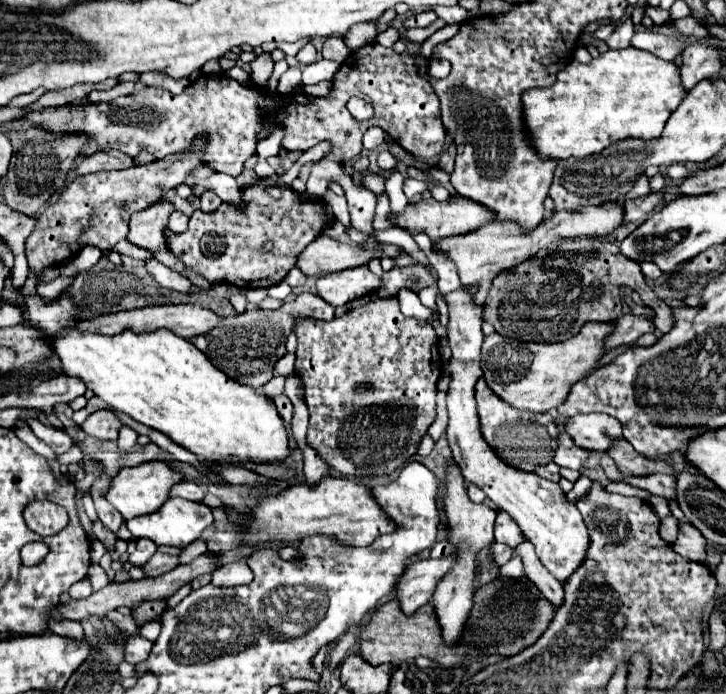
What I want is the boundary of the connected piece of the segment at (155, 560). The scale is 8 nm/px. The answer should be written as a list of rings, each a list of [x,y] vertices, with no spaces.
[[[157,552],[145,566],[143,572],[147,578],[157,578],[169,570],[173,570],[179,564],[179,556],[171,556],[171,554],[161,554]]]

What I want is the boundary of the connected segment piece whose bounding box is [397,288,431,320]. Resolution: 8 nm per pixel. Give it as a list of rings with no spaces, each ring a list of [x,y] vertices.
[[[401,288],[399,294],[397,294],[397,298],[399,298],[399,304],[401,304],[401,312],[405,312],[405,316],[419,316],[421,320],[429,320],[431,308],[423,306],[421,300],[419,300],[419,296],[413,290]]]

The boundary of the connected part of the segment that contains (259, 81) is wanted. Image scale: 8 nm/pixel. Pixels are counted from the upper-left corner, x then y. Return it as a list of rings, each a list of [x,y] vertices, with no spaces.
[[[259,54],[253,62],[251,62],[251,80],[257,86],[265,86],[267,80],[271,78],[273,72],[273,60],[271,54]]]

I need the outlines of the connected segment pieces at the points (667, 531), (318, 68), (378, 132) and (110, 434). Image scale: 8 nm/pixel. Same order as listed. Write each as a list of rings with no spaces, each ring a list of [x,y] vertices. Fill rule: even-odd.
[[[663,518],[661,520],[661,528],[659,528],[659,534],[661,534],[661,538],[667,542],[667,544],[673,545],[675,542],[675,538],[677,538],[677,524],[679,524],[679,520],[677,518]]]
[[[321,58],[303,68],[303,84],[317,84],[323,80],[332,81],[337,70],[339,70],[339,64]]]
[[[369,128],[369,130],[365,132],[363,146],[365,146],[367,150],[373,150],[373,148],[381,146],[381,144],[385,142],[385,138],[387,138],[387,134],[385,134],[381,128]]]
[[[97,410],[81,424],[81,428],[83,428],[83,432],[87,432],[95,438],[117,440],[117,432],[121,428],[121,422],[111,410]]]

